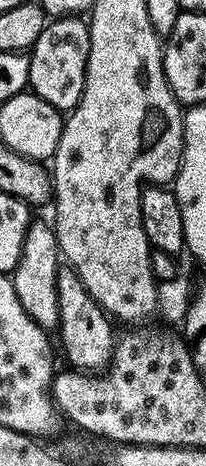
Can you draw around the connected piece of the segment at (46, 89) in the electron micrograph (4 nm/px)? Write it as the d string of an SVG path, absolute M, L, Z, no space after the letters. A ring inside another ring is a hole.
M63 16L48 22L29 51L28 86L42 101L62 113L70 112L81 98L88 57L88 24L76 16Z

